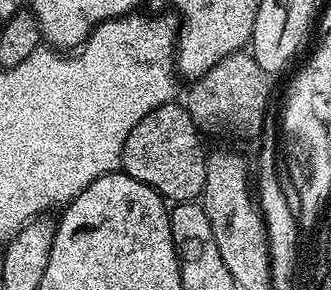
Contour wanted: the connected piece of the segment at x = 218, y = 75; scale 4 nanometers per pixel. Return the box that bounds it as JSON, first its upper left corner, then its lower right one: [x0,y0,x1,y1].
[185,51,272,141]

